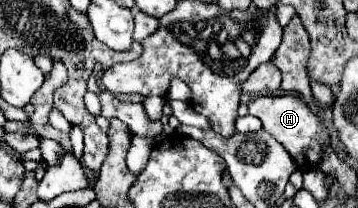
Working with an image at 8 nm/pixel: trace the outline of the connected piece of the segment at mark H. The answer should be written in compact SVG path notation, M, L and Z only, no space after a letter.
M259 95L249 101L249 113L261 119L263 129L269 131L277 141L285 145L287 151L291 151L291 157L299 165L299 169L315 167L321 159L321 145L329 141L327 129L319 123L319 119L311 113L311 109L293 95L281 95L281 97L269 97L269 95Z

